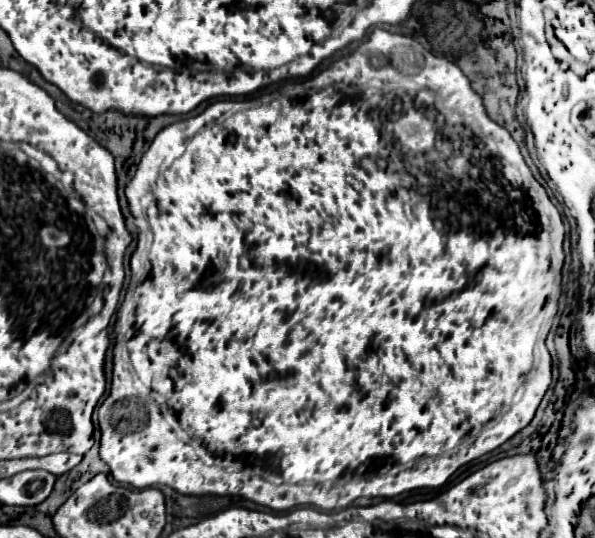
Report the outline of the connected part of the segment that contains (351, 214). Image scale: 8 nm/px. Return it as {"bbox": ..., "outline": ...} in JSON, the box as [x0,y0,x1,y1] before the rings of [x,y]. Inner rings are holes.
{"bbox":[98,28,564,512],"outline":[[[378,28],[378,30],[374,30],[374,32],[372,32],[372,36],[370,36],[370,38],[368,38],[368,40],[366,40],[366,42],[364,42],[364,44],[360,44],[360,46],[358,46],[358,48],[356,48],[356,50],[354,50],[354,52],[352,52],[352,54],[350,54],[350,56],[344,56],[344,58],[338,58],[338,60],[336,60],[336,62],[332,62],[332,64],[330,64],[330,66],[328,66],[328,68],[326,68],[326,70],[322,70],[322,72],[318,72],[318,74],[314,74],[314,76],[308,76],[308,78],[306,78],[306,80],[302,80],[302,82],[288,82],[288,84],[286,84],[286,86],[290,86],[290,88],[284,88],[284,86],[282,86],[282,88],[278,88],[278,90],[276,90],[276,92],[274,92],[274,94],[266,94],[266,96],[260,96],[260,98],[258,98],[258,100],[218,100],[218,102],[214,102],[214,104],[212,104],[212,106],[208,106],[208,108],[206,108],[206,110],[204,110],[204,112],[202,112],[202,114],[200,114],[200,116],[194,116],[194,118],[186,118],[186,120],[180,120],[180,122],[174,122],[174,124],[170,124],[170,126],[166,126],[166,128],[164,128],[164,130],[160,130],[160,132],[158,132],[158,136],[156,136],[156,138],[154,138],[154,142],[152,142],[152,146],[150,146],[150,148],[148,148],[148,152],[146,152],[146,154],[144,154],[144,156],[142,156],[142,162],[140,162],[140,163],[139,163],[139,164],[138,164],[138,166],[137,166],[137,170],[136,170],[136,173],[135,173],[135,175],[134,175],[134,177],[133,177],[133,178],[132,178],[132,180],[131,180],[131,181],[130,181],[130,182],[129,182],[129,183],[128,183],[128,184],[127,184],[127,186],[126,186],[126,188],[125,188],[125,196],[126,196],[126,198],[128,198],[128,202],[130,202],[130,210],[132,210],[132,214],[134,214],[134,216],[136,216],[136,228],[137,228],[137,231],[138,231],[138,236],[137,236],[137,241],[138,241],[138,242],[137,242],[137,246],[136,246],[136,248],[135,248],[135,249],[136,249],[136,250],[135,250],[135,251],[134,251],[134,254],[132,254],[132,256],[131,256],[131,259],[130,259],[130,267],[132,267],[132,280],[130,280],[130,288],[128,288],[128,292],[126,292],[126,298],[124,298],[124,301],[123,301],[123,302],[122,302],[122,304],[121,304],[121,305],[120,305],[120,306],[119,306],[119,307],[118,307],[118,309],[117,309],[117,311],[116,311],[116,316],[117,316],[117,320],[116,320],[116,324],[115,324],[115,334],[116,334],[116,346],[114,346],[114,374],[112,374],[112,388],[110,388],[110,396],[108,396],[108,398],[106,398],[106,400],[104,400],[104,402],[102,402],[102,406],[100,406],[100,408],[98,408],[98,424],[100,424],[100,430],[102,430],[102,440],[100,440],[100,458],[102,458],[102,460],[104,460],[104,462],[106,462],[106,464],[108,464],[108,466],[110,466],[110,470],[112,470],[112,476],[114,476],[114,480],[116,480],[116,482],[124,482],[124,484],[130,484],[130,486],[134,486],[134,488],[148,488],[148,486],[158,486],[158,484],[164,484],[164,486],[170,486],[170,488],[174,488],[174,490],[176,490],[176,492],[180,492],[180,494],[214,494],[214,496],[242,496],[242,498],[248,498],[248,500],[252,500],[252,502],[256,502],[256,504],[260,504],[260,506],[268,506],[268,508],[272,508],[272,510],[276,510],[276,512],[284,512],[284,510],[290,510],[290,508],[294,508],[294,506],[304,506],[304,504],[312,504],[312,506],[318,506],[318,508],[324,508],[324,510],[344,510],[344,508],[347,508],[347,507],[348,507],[348,506],[350,506],[350,505],[352,505],[352,502],[354,502],[354,500],[356,500],[356,498],[360,498],[360,496],[364,496],[364,498],[394,498],[394,496],[398,496],[398,494],[402,494],[402,492],[410,492],[410,490],[416,490],[416,488],[438,488],[438,486],[442,486],[442,484],[444,484],[444,482],[446,482],[446,480],[448,480],[448,478],[450,478],[450,476],[452,476],[452,474],[454,474],[454,472],[456,472],[456,470],[458,470],[458,469],[459,469],[459,468],[460,468],[460,467],[461,467],[461,466],[463,466],[463,465],[465,465],[465,464],[467,464],[467,463],[469,463],[469,462],[472,462],[472,460],[476,460],[476,458],[480,458],[480,456],[484,456],[484,454],[488,454],[488,452],[492,452],[492,450],[494,450],[494,448],[498,448],[498,446],[502,446],[502,444],[504,444],[504,442],[506,442],[506,440],[510,440],[510,438],[512,438],[512,436],[514,436],[514,434],[516,434],[516,432],[520,432],[520,430],[522,430],[522,428],[524,428],[524,426],[528,426],[528,424],[530,424],[530,420],[532,420],[532,418],[534,418],[534,412],[536,412],[536,408],[538,408],[538,404],[540,404],[540,400],[542,400],[542,396],[544,396],[544,392],[546,392],[546,390],[548,390],[548,386],[550,386],[550,380],[552,380],[552,378],[550,378],[550,366],[552,366],[552,364],[550,364],[550,354],[548,354],[548,350],[546,350],[546,344],[544,344],[544,340],[546,340],[546,336],[548,336],[548,332],[550,332],[550,328],[552,328],[552,322],[554,322],[554,316],[556,316],[556,312],[558,312],[558,300],[560,300],[560,294],[562,294],[562,264],[564,264],[564,250],[562,250],[562,242],[564,242],[564,222],[562,222],[562,218],[560,218],[560,212],[558,212],[558,208],[556,208],[556,206],[554,206],[554,204],[552,204],[552,202],[550,202],[550,198],[548,198],[548,194],[546,194],[546,190],[544,190],[544,188],[542,188],[542,186],[540,186],[540,182],[538,182],[538,180],[536,180],[536,178],[534,178],[534,176],[532,176],[532,172],[530,172],[530,168],[528,168],[528,166],[526,166],[526,162],[524,162],[524,158],[522,158],[522,154],[520,154],[520,148],[518,148],[518,144],[516,144],[516,142],[514,142],[514,138],[512,138],[512,136],[510,136],[510,132],[508,132],[508,130],[506,130],[506,128],[502,128],[502,126],[500,126],[500,124],[496,124],[496,122],[492,122],[492,120],[490,120],[490,118],[488,118],[488,114],[486,114],[486,108],[484,108],[484,102],[482,102],[482,98],[480,98],[480,94],[478,94],[478,92],[474,92],[474,88],[472,88],[472,86],[470,86],[470,80],[468,80],[468,78],[466,78],[466,76],[464,76],[464,74],[462,74],[462,70],[460,70],[460,68],[458,68],[458,64],[456,64],[456,62],[454,62],[454,59],[449,59],[449,58],[446,58],[446,56],[444,56],[444,54],[439,54],[439,53],[438,53],[438,54],[437,54],[437,53],[435,53],[435,52],[434,52],[434,51],[432,51],[432,50],[428,50],[428,49],[426,49],[426,48],[424,48],[424,46],[422,46],[422,44],[420,44],[420,42],[418,42],[418,41],[417,41],[417,40],[416,40],[416,39],[415,39],[415,38],[410,38],[410,36],[402,36],[402,34],[392,34],[392,32],[388,32],[388,30],[382,30],[382,28]],[[444,348],[452,348],[452,352],[456,352],[456,348],[460,348],[460,368],[452,368],[452,372],[460,372],[460,380],[452,380],[452,384],[436,384],[436,380],[428,380],[428,368],[436,368],[436,364],[432,364],[432,356],[436,356],[436,352],[444,352]],[[518,388],[522,388],[522,396],[520,396],[520,400],[518,400],[518,402],[516,402],[516,404],[512,404],[512,400],[514,400],[514,394],[516,394],[516,390],[518,390]],[[410,462],[414,462],[414,466],[412,466],[412,468],[404,468],[404,466],[408,466],[408,464],[410,464]],[[392,468],[396,468],[396,470],[400,470],[400,468],[404,468],[404,470],[400,470],[400,472],[398,472],[398,474],[396,474],[396,476],[390,476],[390,478],[384,478],[384,476],[386,476],[386,474],[388,474],[388,472],[390,472],[390,470],[392,470]]]}

